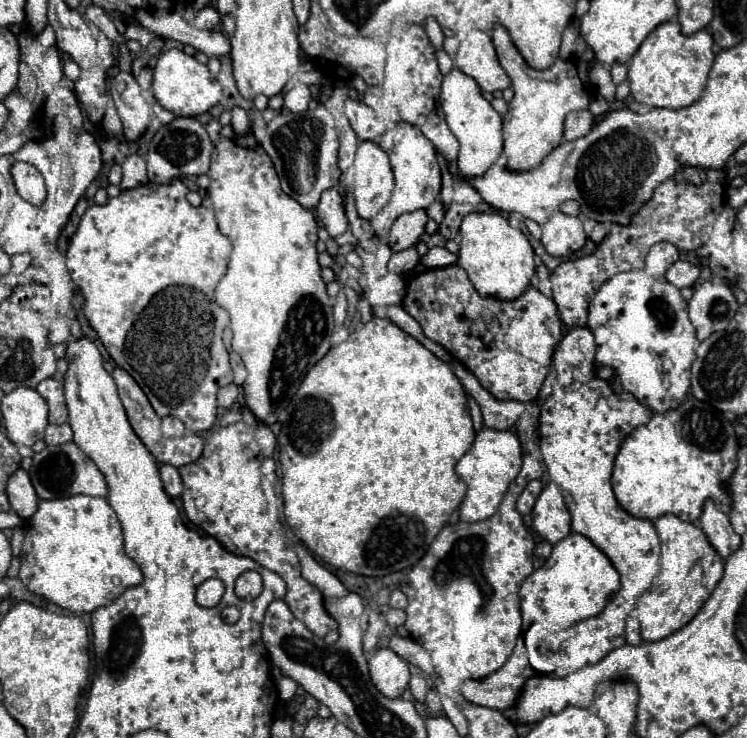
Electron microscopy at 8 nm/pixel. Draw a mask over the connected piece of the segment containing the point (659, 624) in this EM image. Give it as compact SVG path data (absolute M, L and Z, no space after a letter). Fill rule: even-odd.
M662 515L654 521L654 525L662 539L662 567L660 575L654 579L650 595L642 595L636 603L636 617L646 641L658 641L684 627L706 603L724 571L724 559L720 553L712 547L704 533L694 531L700 529L698 525L680 521L674 515ZM702 563L708 563L708 567L696 567Z

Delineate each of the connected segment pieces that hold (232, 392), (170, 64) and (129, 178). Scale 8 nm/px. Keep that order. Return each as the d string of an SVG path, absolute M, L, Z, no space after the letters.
M236 383L218 389L218 405L220 405L220 407L230 407L230 405L234 405L234 403L236 403L236 397L238 397L238 385L236 385Z
M170 49L162 53L156 61L154 95L160 101L160 105L172 111L176 117L196 117L222 101L222 85L204 63L196 61L196 57L186 55L178 49Z
M130 155L124 163L122 163L122 171L124 171L124 179L120 183L120 189L134 189L140 187L142 183L148 183L148 175L146 175L146 159L140 155Z

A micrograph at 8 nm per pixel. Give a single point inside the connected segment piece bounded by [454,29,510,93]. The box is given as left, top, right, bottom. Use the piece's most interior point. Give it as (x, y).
(476, 58)

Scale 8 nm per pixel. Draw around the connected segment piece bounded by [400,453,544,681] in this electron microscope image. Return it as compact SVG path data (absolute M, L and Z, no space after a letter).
M526 453L522 461L522 471L514 479L514 485L510 485L510 491L506 493L498 513L478 523L446 525L430 545L426 557L400 583L400 591L408 597L406 629L416 643L430 651L440 679L454 677L456 681L462 681L494 673L510 657L522 633L522 617L518 613L518 589L524 579L534 571L534 541L528 535L520 513L516 511L516 499L532 479L540 479L544 475L544 465L538 457Z

